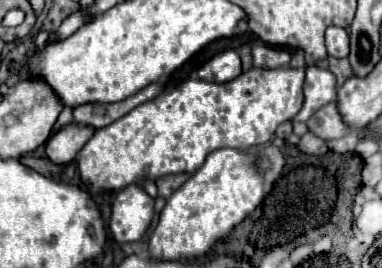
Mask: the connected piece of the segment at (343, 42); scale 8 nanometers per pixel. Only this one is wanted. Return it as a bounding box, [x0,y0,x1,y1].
[326,26,348,58]

